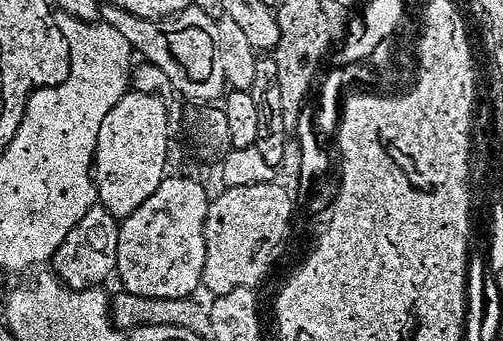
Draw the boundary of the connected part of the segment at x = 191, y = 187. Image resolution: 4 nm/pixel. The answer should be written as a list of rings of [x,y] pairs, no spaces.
[[[164,177],[161,187],[133,215],[129,215],[119,226],[119,246],[117,247],[118,280],[123,280],[122,288],[134,297],[147,299],[181,299],[200,292],[205,267],[205,223],[209,196],[207,189],[191,177]]]

